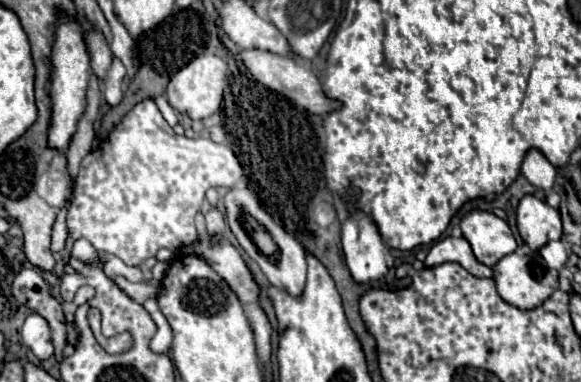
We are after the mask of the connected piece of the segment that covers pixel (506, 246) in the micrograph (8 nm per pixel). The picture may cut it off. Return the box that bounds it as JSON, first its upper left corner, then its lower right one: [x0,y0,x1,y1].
[460,211,518,267]

